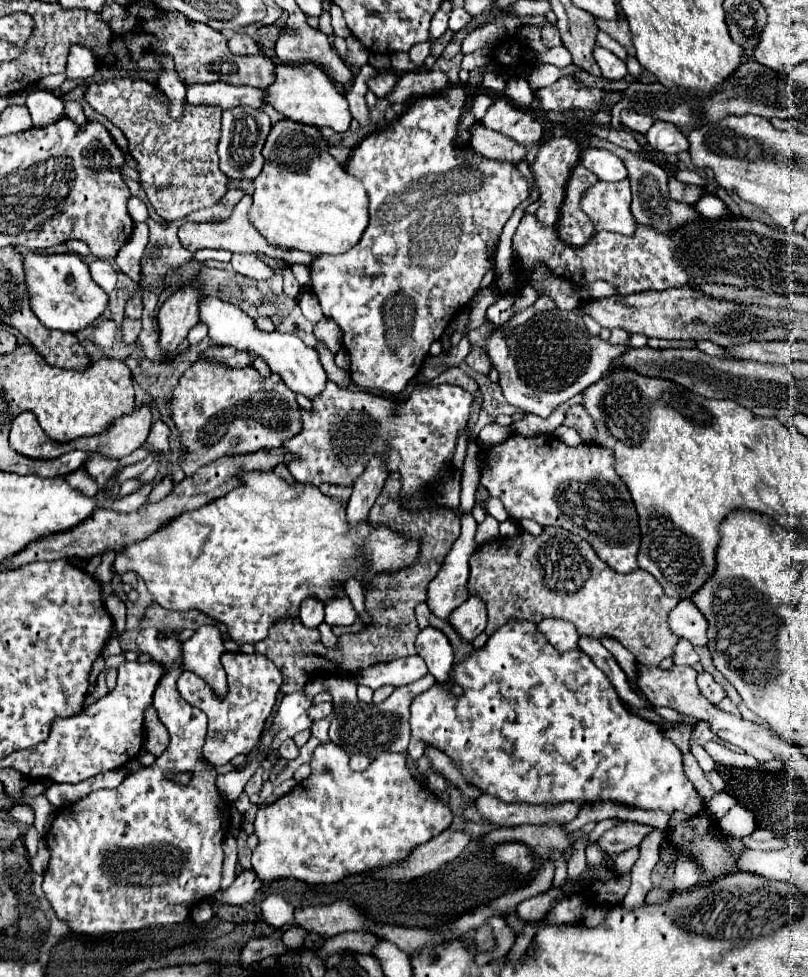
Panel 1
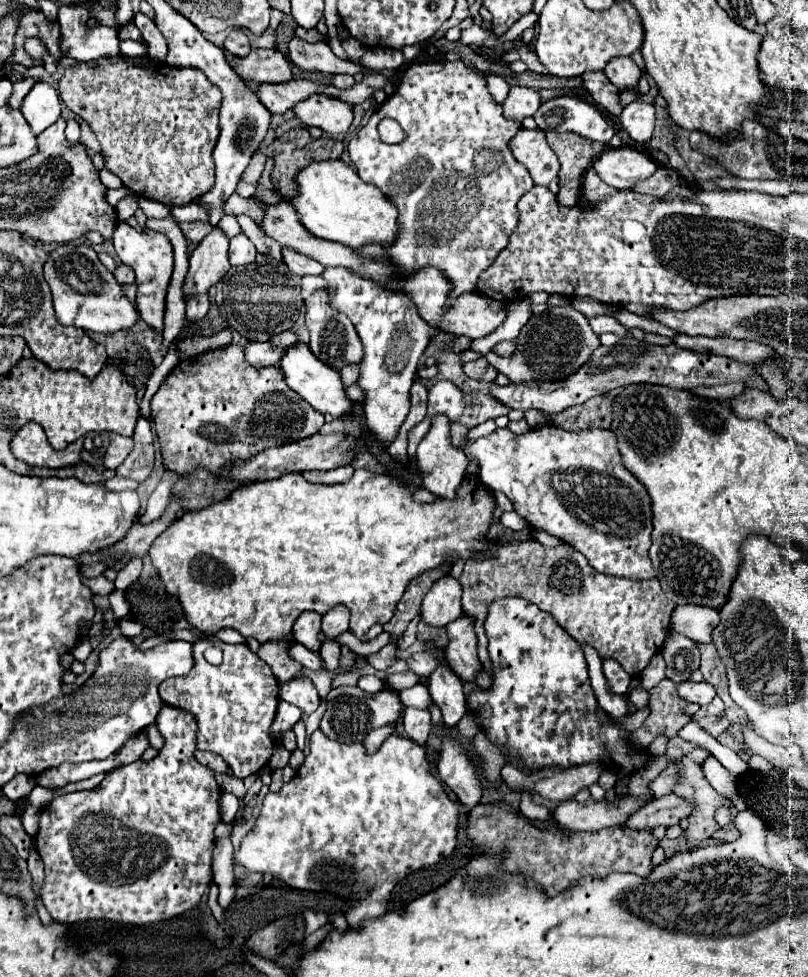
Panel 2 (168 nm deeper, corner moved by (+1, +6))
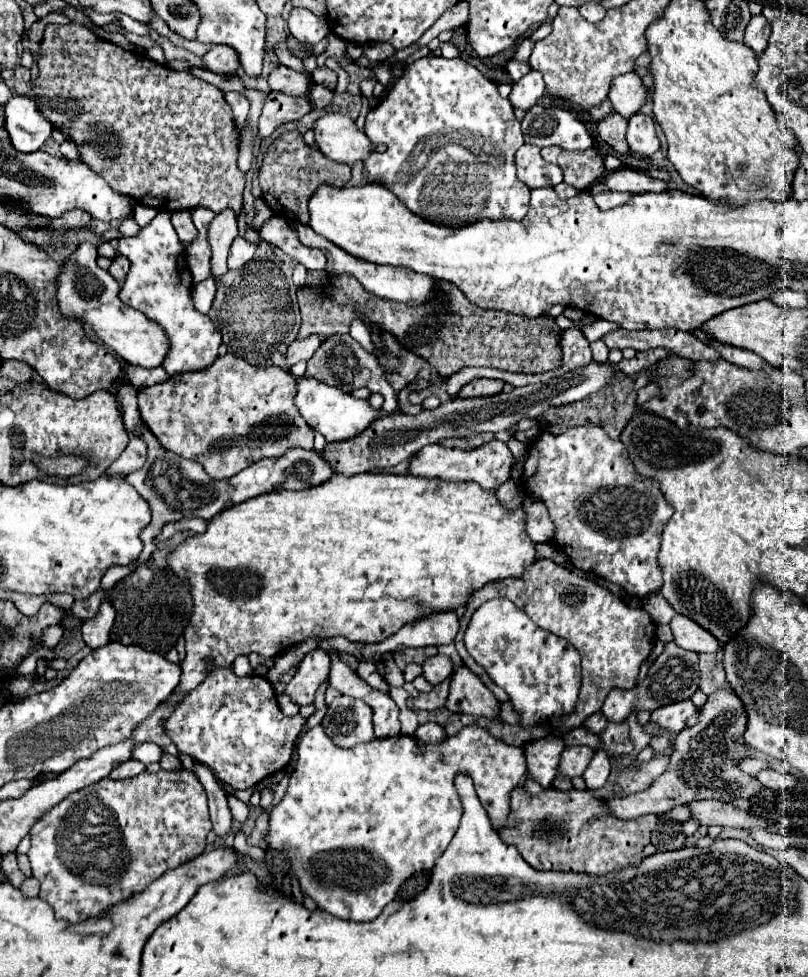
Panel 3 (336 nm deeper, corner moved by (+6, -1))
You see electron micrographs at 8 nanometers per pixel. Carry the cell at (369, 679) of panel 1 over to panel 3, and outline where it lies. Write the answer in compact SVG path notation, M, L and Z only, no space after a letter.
M437 654L437 656L429 658L429 660L423 664L423 676L425 676L431 684L443 682L451 672L453 672L453 662L451 662L451 658L447 658L447 656L443 656L443 654Z

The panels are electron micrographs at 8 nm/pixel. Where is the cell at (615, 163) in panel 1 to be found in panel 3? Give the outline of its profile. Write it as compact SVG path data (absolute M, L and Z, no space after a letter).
M619 168L615 172L607 172L603 182L613 192L643 194L643 192L665 192L667 190L665 182L655 180L651 176L645 176L643 172L629 170L629 168Z

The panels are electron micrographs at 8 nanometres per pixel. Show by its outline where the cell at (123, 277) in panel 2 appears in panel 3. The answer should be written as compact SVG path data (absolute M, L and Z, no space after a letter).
M117 254L117 258L113 260L113 264L111 264L111 268L109 268L109 274L111 274L119 284L123 284L123 280L125 280L125 276L127 276L127 270L129 270L129 260L127 260L125 256Z

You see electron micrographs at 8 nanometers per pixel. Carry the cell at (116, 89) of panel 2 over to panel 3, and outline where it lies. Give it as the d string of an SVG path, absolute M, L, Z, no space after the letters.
M75 22L67 26L49 24L45 28L37 66L37 80L15 80L17 96L37 100L37 110L45 120L75 142L79 160L103 176L115 192L127 194L139 204L153 204L155 210L165 212L205 206L213 212L233 208L241 214L245 174L237 168L237 128L233 128L233 116L219 88L157 64L145 54L125 50Z

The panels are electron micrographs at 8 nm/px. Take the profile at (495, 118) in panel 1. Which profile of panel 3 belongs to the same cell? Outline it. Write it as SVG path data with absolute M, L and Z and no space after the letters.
M531 70L521 80L515 82L509 100L513 106L517 106L521 110L529 110L531 106L537 104L537 100L543 96L543 92L545 92L545 82L543 82L541 72Z

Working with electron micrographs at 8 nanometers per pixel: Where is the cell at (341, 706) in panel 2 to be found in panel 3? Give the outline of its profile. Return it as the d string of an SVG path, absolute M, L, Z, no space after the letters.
M337 696L329 704L323 726L337 746L351 748L359 742L375 740L371 718L373 710L365 702L349 696Z

